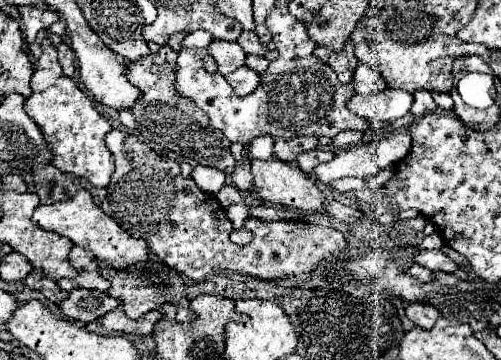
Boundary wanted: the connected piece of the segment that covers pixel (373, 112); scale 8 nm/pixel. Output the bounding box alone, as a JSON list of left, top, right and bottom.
[346,89,414,130]

